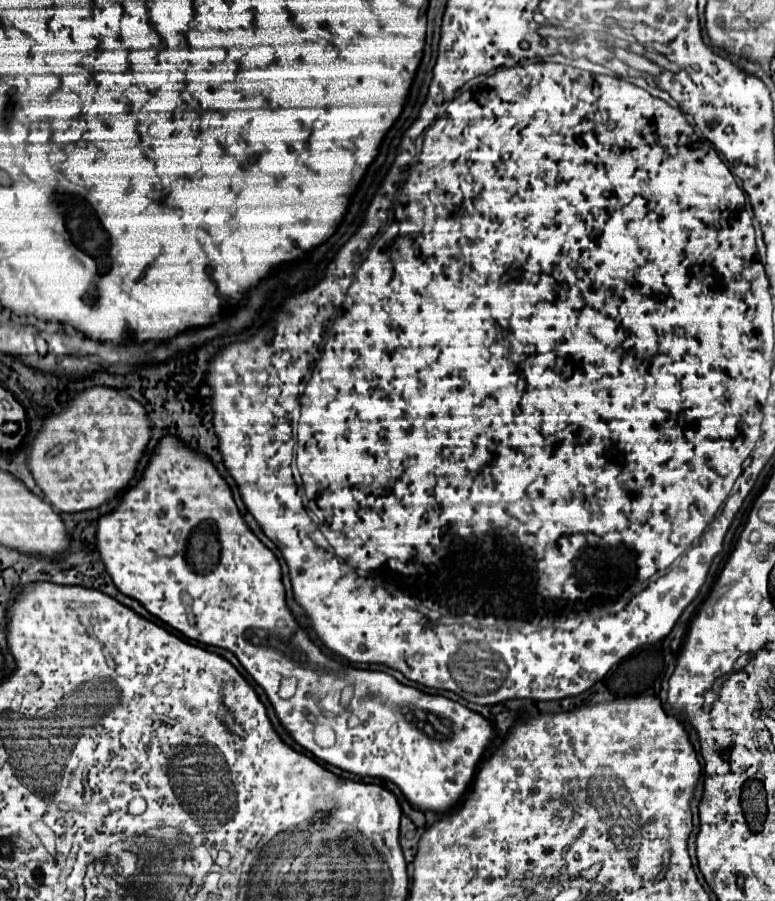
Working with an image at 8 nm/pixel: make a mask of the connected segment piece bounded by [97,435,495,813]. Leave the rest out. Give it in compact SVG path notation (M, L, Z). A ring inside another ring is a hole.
M163 437L139 485L121 497L121 503L113 513L99 519L97 547L107 573L123 595L137 599L151 615L183 633L187 639L231 651L253 681L263 687L285 731L317 759L359 777L393 781L409 803L427 811L447 811L463 797L485 747L493 739L493 725L457 701L421 693L379 671L343 669L327 657L311 641L309 633L297 625L285 603L277 557L245 525L229 485L205 455L185 447L177 437ZM285 677L299 679L297 693L291 699L281 699L277 695L279 683ZM349 685L353 687L353 701L349 709L343 709L339 699L333 697L333 691L341 691Z

